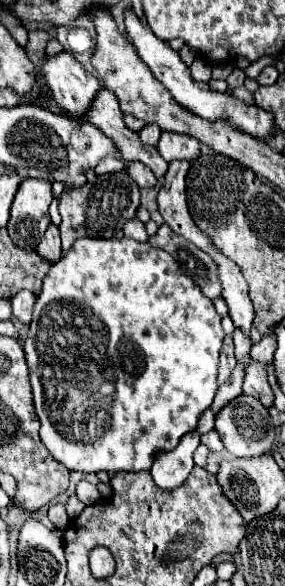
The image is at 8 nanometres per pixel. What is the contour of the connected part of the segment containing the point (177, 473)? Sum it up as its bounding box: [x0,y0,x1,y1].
[151,432,199,490]

